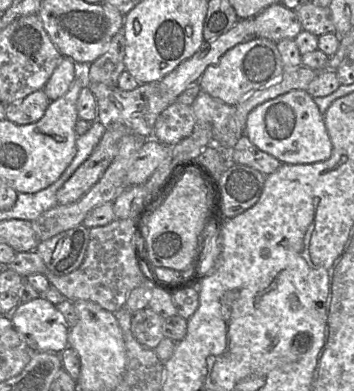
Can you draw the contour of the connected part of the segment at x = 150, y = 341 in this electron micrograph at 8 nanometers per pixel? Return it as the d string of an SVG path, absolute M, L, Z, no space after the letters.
M145 307L132 315L132 332L137 341L149 349L155 349L163 335L164 318Z

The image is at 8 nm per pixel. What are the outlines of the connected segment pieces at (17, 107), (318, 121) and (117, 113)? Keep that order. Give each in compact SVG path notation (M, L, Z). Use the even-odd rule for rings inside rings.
M43 89L37 90L22 100L6 105L6 119L18 125L35 123L44 116L50 102Z
M292 90L256 106L247 116L244 135L281 164L313 164L328 160L332 154L323 114L306 90Z
M90 83L89 86L97 102L97 120L107 129L113 124L123 124L132 133L145 139L153 135L154 125L159 114L172 102L169 102L159 83L142 83L133 90L122 90L117 86L110 86L104 83Z

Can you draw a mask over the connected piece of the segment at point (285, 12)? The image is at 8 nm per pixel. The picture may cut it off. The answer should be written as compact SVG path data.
M281 3L268 6L255 15L253 19L255 22L255 36L267 38L273 42L295 39L302 31L295 10L288 9Z

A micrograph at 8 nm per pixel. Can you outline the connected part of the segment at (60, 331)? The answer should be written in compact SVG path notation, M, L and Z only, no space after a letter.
M42 296L19 304L12 325L30 351L60 354L69 346L69 327L55 305Z

